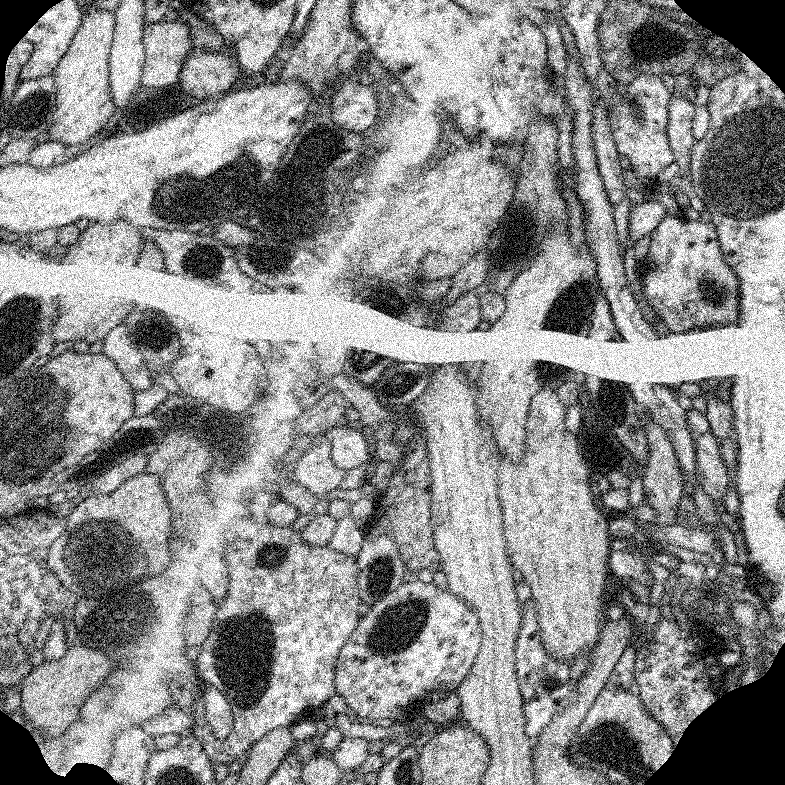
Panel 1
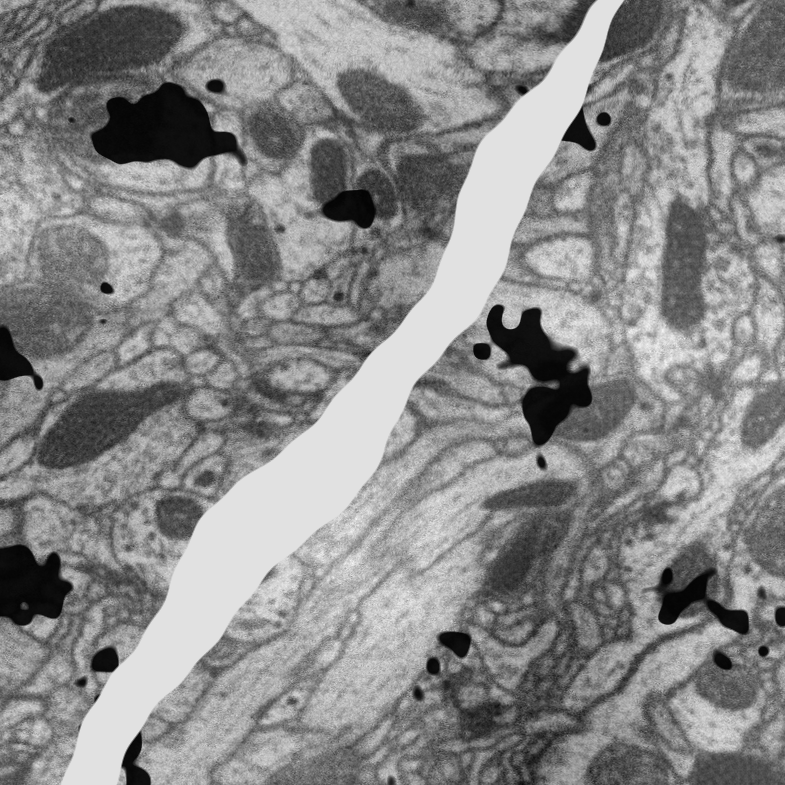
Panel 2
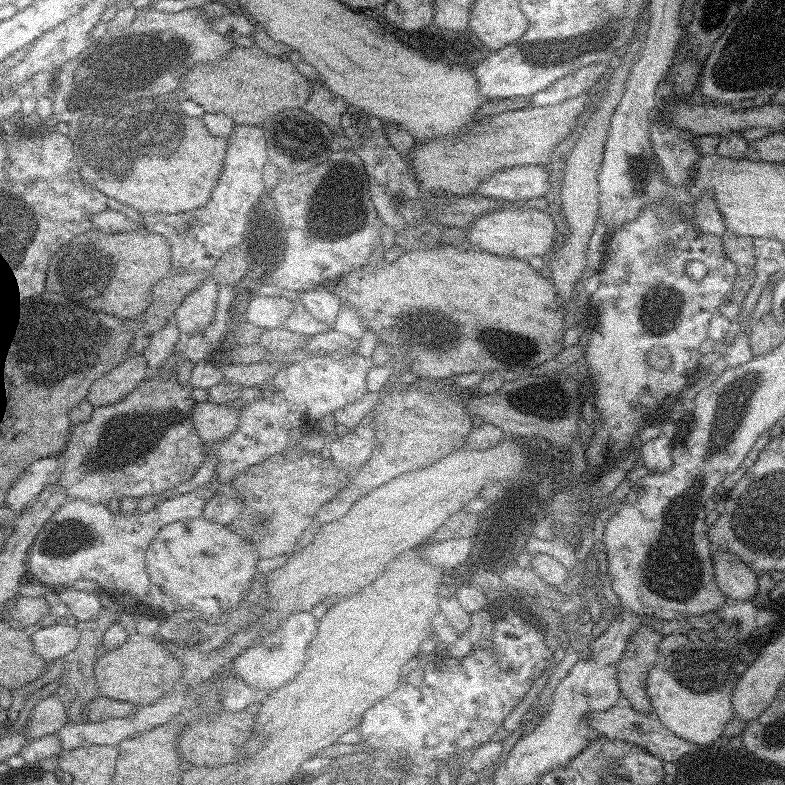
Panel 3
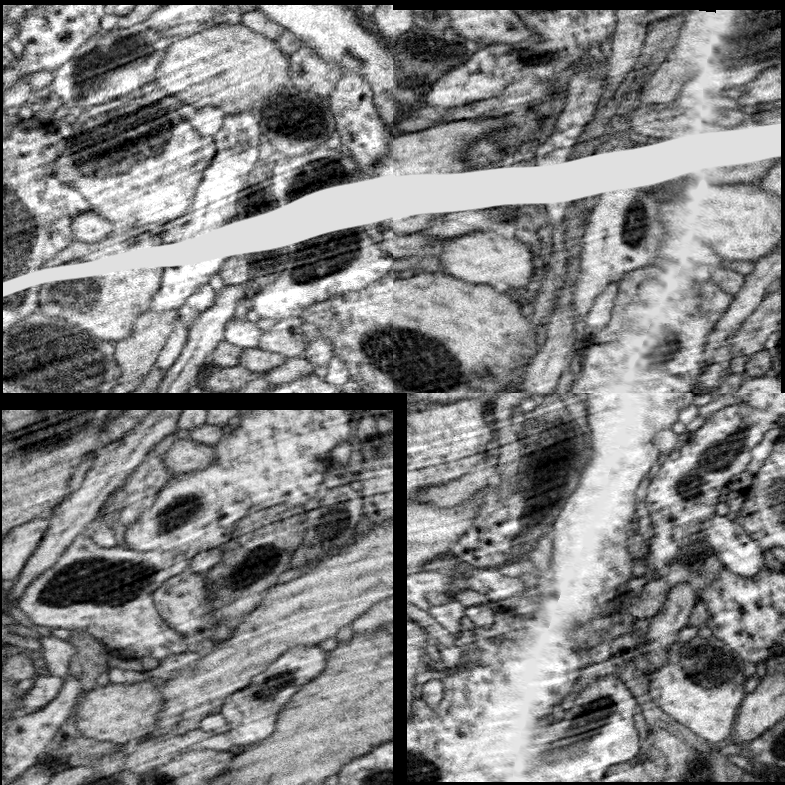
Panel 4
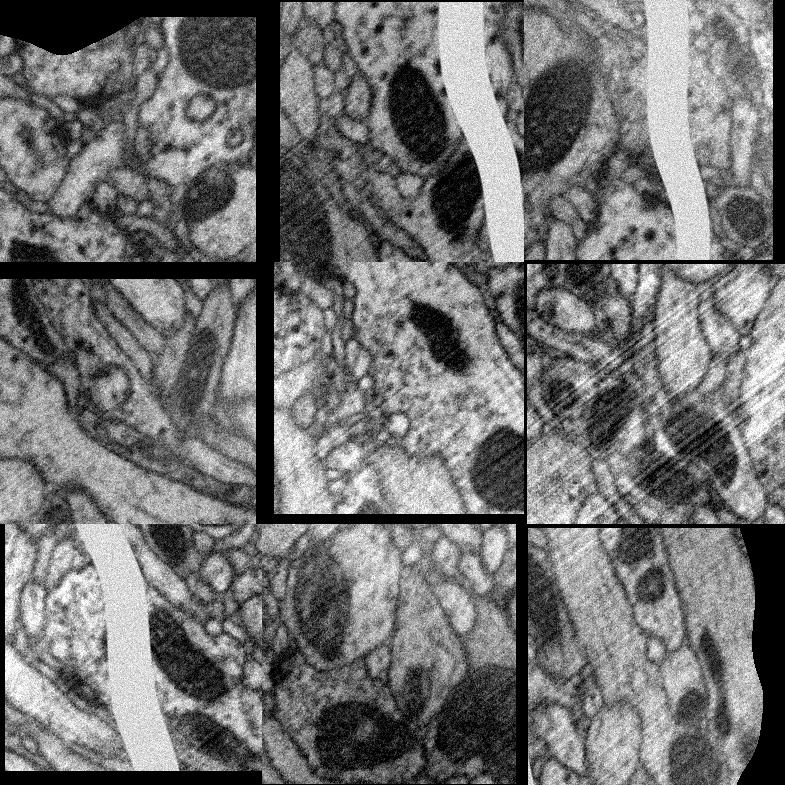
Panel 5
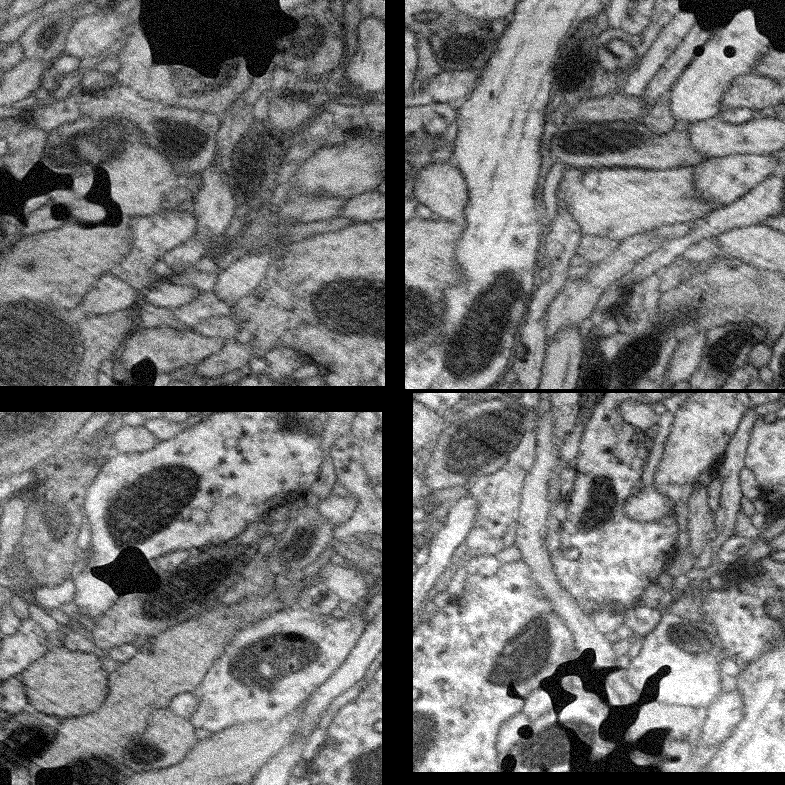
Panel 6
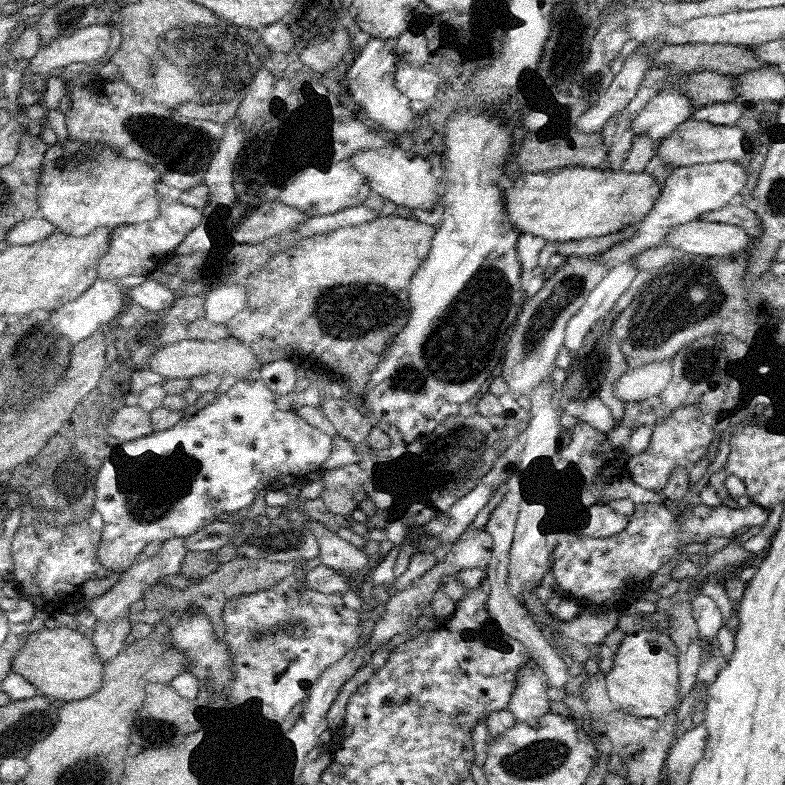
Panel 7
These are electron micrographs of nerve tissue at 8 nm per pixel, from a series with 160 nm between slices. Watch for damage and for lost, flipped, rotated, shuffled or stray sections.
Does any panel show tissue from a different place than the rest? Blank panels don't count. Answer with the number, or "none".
none

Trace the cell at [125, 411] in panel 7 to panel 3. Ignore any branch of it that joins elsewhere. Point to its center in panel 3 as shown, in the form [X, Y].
[215, 422]

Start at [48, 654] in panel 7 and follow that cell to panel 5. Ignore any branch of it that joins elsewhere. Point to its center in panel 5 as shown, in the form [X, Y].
[614, 742]

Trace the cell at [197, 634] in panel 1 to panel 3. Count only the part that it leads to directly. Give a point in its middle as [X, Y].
[115, 388]

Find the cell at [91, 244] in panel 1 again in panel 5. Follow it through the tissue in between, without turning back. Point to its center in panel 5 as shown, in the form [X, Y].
[549, 480]

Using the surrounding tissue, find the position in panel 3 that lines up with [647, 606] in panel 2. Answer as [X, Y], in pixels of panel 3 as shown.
[630, 594]

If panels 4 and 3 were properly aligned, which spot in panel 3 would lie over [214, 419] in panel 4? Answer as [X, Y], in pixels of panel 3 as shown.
[214, 383]

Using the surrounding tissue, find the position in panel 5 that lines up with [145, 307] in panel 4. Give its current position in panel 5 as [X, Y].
[455, 610]

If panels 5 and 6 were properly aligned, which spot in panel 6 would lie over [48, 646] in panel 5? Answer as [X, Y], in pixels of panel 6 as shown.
[641, 260]

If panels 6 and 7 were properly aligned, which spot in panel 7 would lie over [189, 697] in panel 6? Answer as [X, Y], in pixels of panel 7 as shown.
[200, 678]

